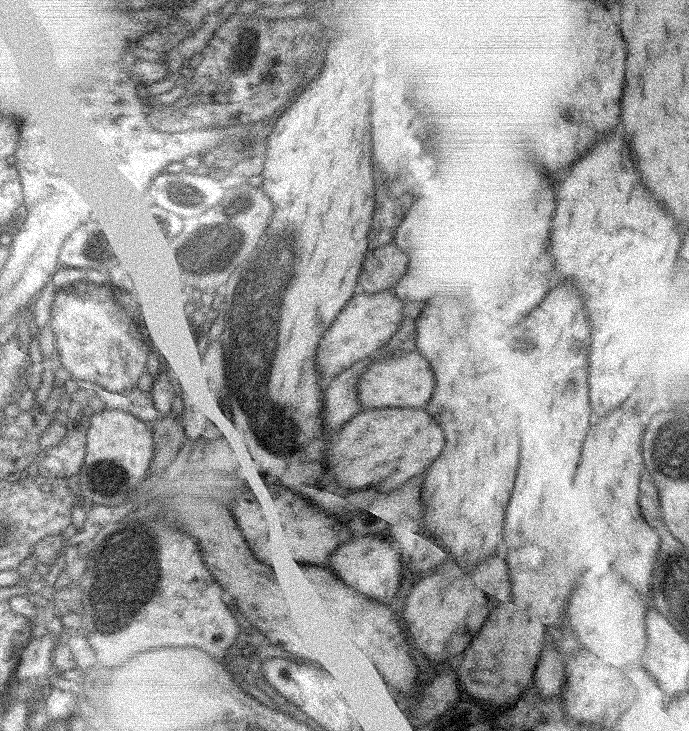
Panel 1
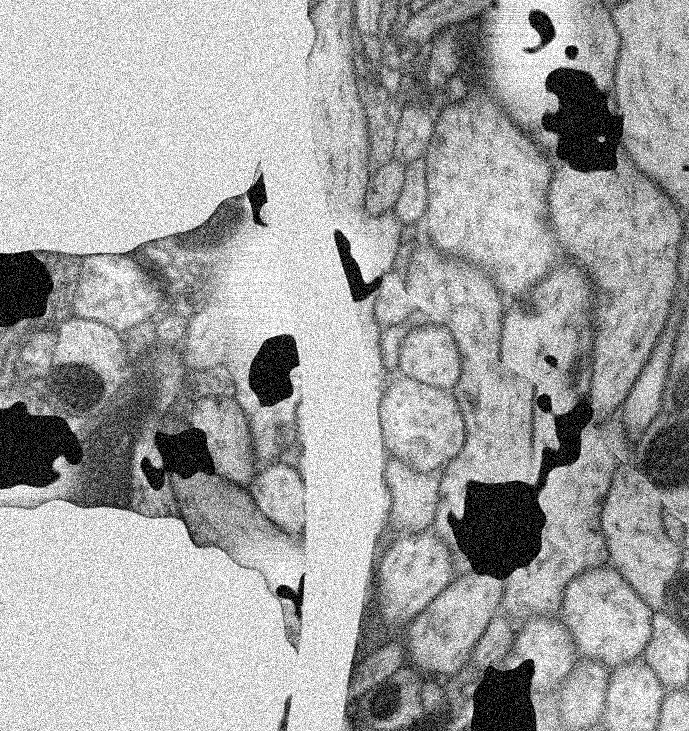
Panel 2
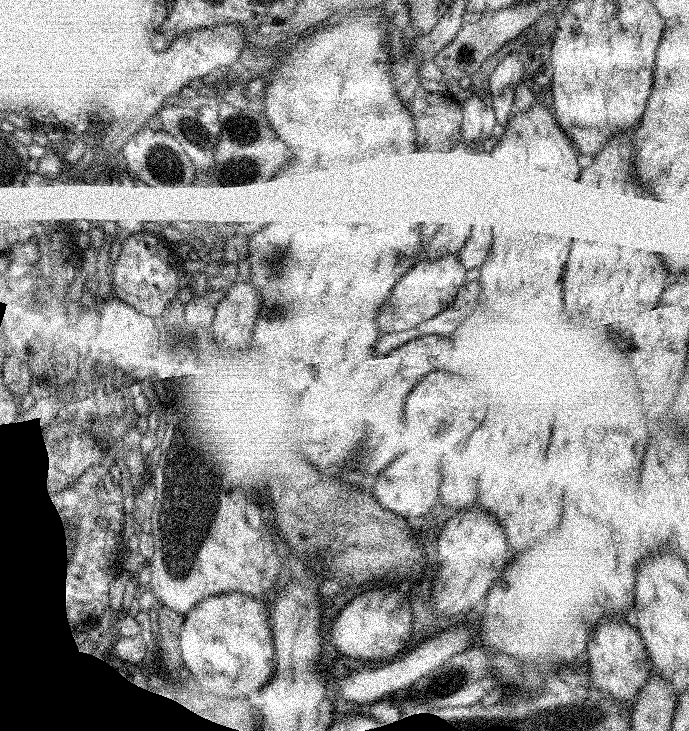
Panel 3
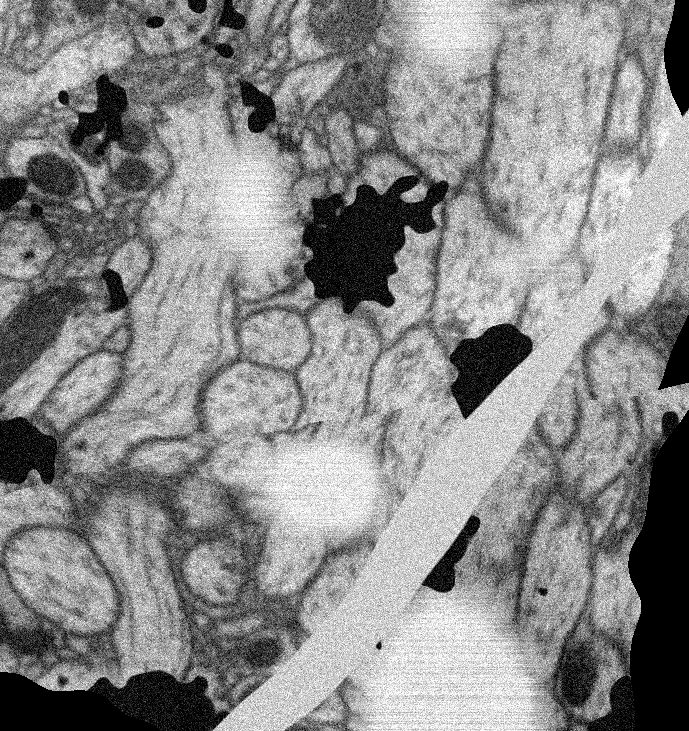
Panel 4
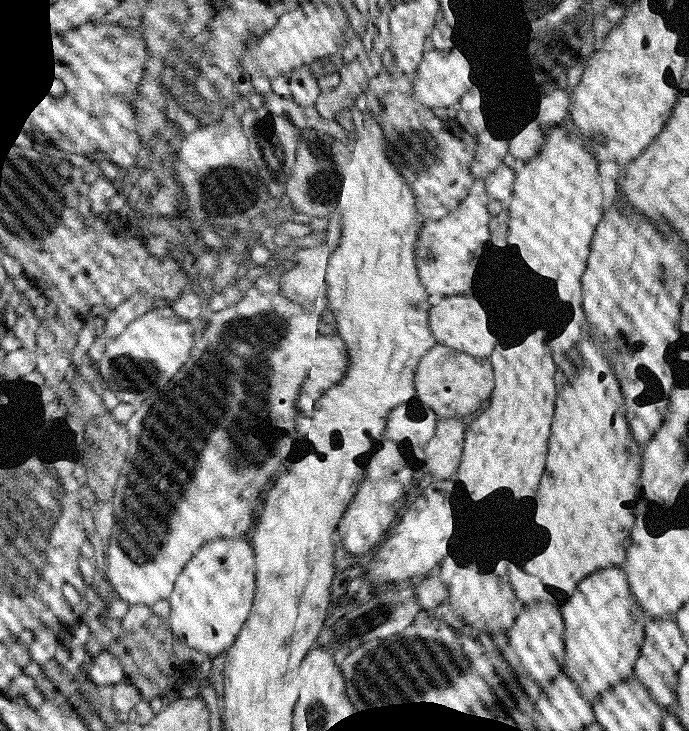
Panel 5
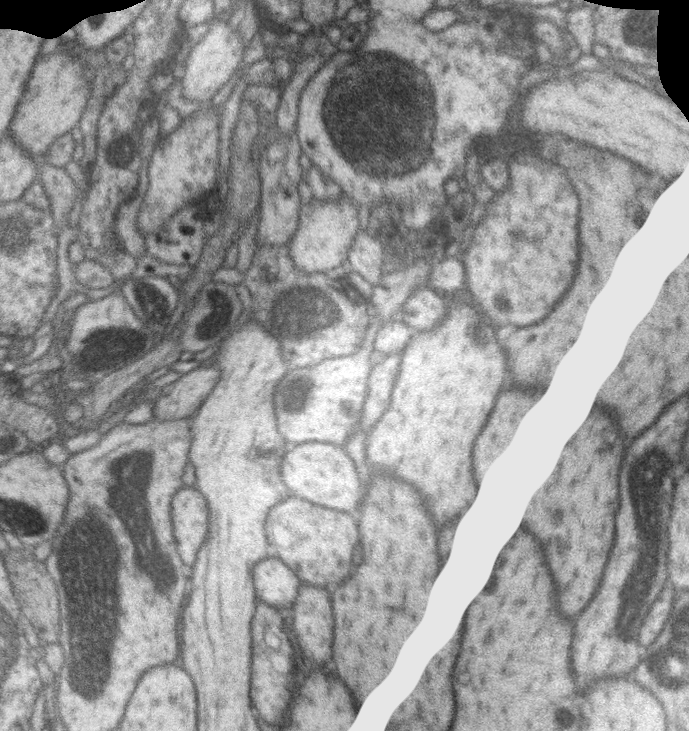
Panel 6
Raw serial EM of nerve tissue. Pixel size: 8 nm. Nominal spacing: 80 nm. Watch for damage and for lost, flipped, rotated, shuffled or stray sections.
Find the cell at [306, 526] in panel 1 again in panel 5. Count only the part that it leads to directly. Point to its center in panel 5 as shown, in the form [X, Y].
[325, 358]

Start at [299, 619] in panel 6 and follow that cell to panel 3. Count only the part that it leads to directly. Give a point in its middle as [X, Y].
[459, 486]

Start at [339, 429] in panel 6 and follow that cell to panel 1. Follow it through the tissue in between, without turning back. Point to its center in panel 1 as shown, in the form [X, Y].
[366, 324]

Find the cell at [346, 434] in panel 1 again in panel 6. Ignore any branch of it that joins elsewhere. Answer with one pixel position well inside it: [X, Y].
[310, 540]

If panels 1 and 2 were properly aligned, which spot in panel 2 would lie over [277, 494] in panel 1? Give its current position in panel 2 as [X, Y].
[231, 409]

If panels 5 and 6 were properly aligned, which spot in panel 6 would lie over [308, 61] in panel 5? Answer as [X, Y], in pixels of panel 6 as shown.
[181, 212]

